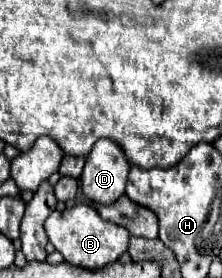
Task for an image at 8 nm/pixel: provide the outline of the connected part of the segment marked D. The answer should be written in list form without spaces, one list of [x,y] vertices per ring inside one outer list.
[[[99,139],[81,173],[81,191],[93,205],[113,205],[125,191],[129,163],[109,139]]]

